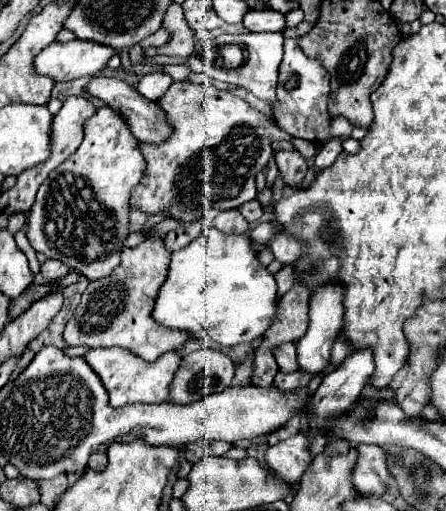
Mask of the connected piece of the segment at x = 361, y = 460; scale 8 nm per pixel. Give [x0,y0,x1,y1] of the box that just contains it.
[352,443,394,495]

